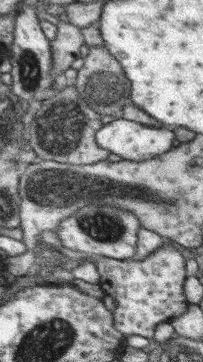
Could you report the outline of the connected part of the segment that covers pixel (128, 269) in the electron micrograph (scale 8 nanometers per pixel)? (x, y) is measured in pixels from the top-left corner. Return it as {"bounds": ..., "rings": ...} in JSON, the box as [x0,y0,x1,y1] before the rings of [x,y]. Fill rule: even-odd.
{"bounds":[91,245,187,339],"rings":[[[161,245],[140,261],[115,260],[99,255],[91,257],[99,276],[101,291],[115,302],[115,309],[112,311],[113,328],[124,338],[137,335],[153,339],[157,324],[167,323],[187,310],[185,297],[181,294],[181,284],[185,280],[185,260],[173,246]]]}

